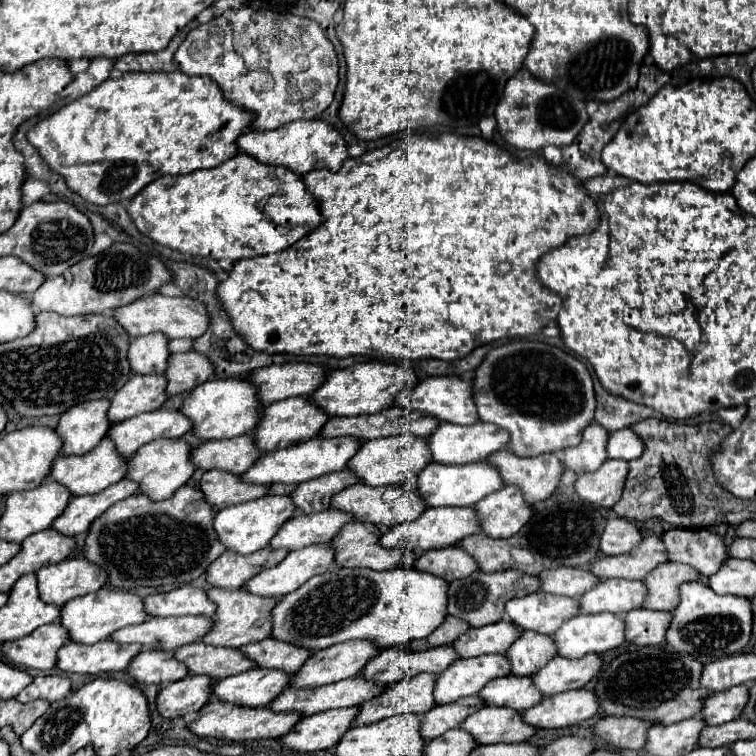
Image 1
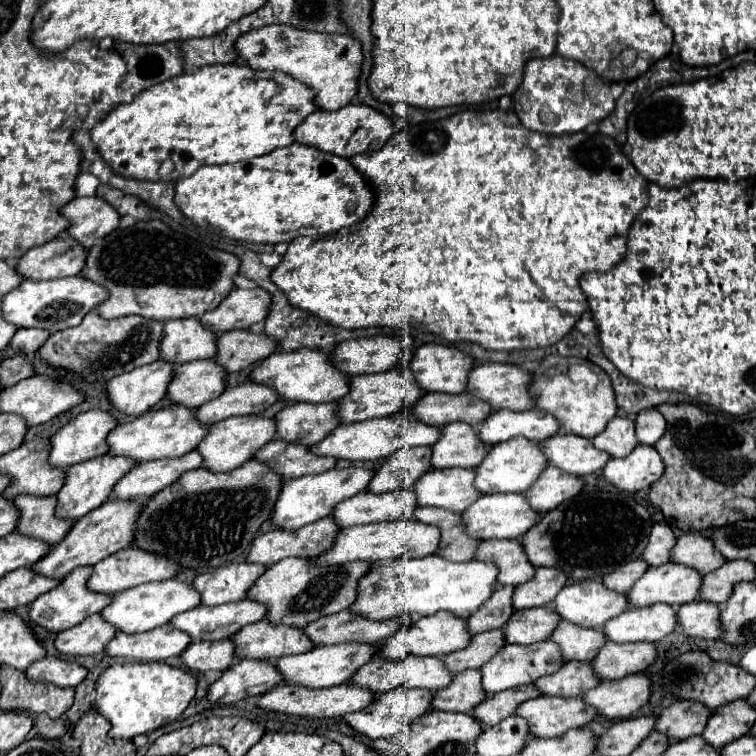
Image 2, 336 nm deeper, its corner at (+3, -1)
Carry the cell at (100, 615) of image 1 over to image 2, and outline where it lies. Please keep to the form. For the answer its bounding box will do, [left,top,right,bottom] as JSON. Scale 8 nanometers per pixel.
[101,579,201,633]

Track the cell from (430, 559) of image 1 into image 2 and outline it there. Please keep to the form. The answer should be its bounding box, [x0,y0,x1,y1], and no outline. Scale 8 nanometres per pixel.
[475,539,535,585]

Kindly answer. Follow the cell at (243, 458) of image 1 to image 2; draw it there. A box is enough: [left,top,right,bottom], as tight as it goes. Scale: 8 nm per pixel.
[277,403,341,445]

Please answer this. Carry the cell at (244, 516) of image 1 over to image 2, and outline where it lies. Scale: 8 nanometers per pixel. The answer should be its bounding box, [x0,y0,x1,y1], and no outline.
[273,467,375,529]

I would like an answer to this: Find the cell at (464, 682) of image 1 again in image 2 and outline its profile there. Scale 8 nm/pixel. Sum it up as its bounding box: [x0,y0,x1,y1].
[483,641,563,693]

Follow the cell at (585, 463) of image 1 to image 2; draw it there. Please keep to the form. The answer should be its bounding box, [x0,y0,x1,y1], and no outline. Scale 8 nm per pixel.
[593,415,639,457]

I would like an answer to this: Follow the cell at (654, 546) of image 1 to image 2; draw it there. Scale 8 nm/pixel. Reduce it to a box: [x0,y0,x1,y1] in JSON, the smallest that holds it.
[671,533,727,575]

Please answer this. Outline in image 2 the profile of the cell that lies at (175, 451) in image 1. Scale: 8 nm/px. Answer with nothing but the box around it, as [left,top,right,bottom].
[197,415,277,471]

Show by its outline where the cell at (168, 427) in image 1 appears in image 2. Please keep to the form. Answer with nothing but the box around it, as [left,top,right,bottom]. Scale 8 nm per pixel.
[197,381,281,425]

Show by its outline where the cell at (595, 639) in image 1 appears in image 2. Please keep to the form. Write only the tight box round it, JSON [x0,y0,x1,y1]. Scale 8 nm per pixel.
[603,603,677,643]

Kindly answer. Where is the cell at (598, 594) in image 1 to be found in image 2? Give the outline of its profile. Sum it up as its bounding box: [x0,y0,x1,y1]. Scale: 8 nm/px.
[629,563,703,607]

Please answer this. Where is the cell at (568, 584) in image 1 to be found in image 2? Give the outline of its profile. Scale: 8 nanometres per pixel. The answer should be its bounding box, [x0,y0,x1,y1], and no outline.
[603,559,649,593]

